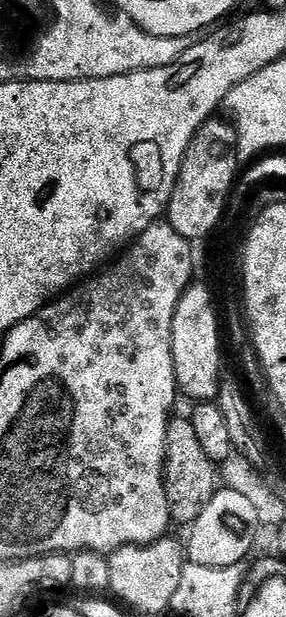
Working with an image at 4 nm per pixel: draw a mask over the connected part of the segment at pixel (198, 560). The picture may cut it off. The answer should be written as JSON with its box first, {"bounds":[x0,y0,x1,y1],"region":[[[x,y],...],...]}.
{"bounds":[186,487,259,568],"region":[[[225,487],[216,490],[214,499],[206,503],[202,515],[190,526],[192,533],[186,540],[186,557],[189,562],[202,567],[228,568],[241,564],[243,557],[251,554],[255,529],[259,527],[258,512],[241,492]]]}

